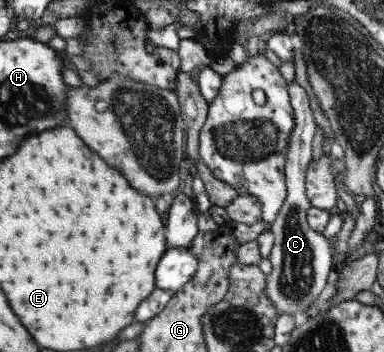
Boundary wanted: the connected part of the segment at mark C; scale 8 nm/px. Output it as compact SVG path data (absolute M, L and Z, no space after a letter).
M294 79L287 84L289 105L293 110L294 127L288 140L286 162L284 162L284 183L286 187L285 200L282 202L276 219L271 223L269 231L273 236L273 244L268 253L271 272L266 275L266 296L276 308L278 316L287 313L294 317L296 312L305 312L308 306L320 295L320 291L326 285L326 275L332 265L330 253L330 241L321 233L314 232L306 224L306 209L310 207L304 193L304 180L308 162L310 162L310 141L316 133L309 98L302 87L299 87Z

